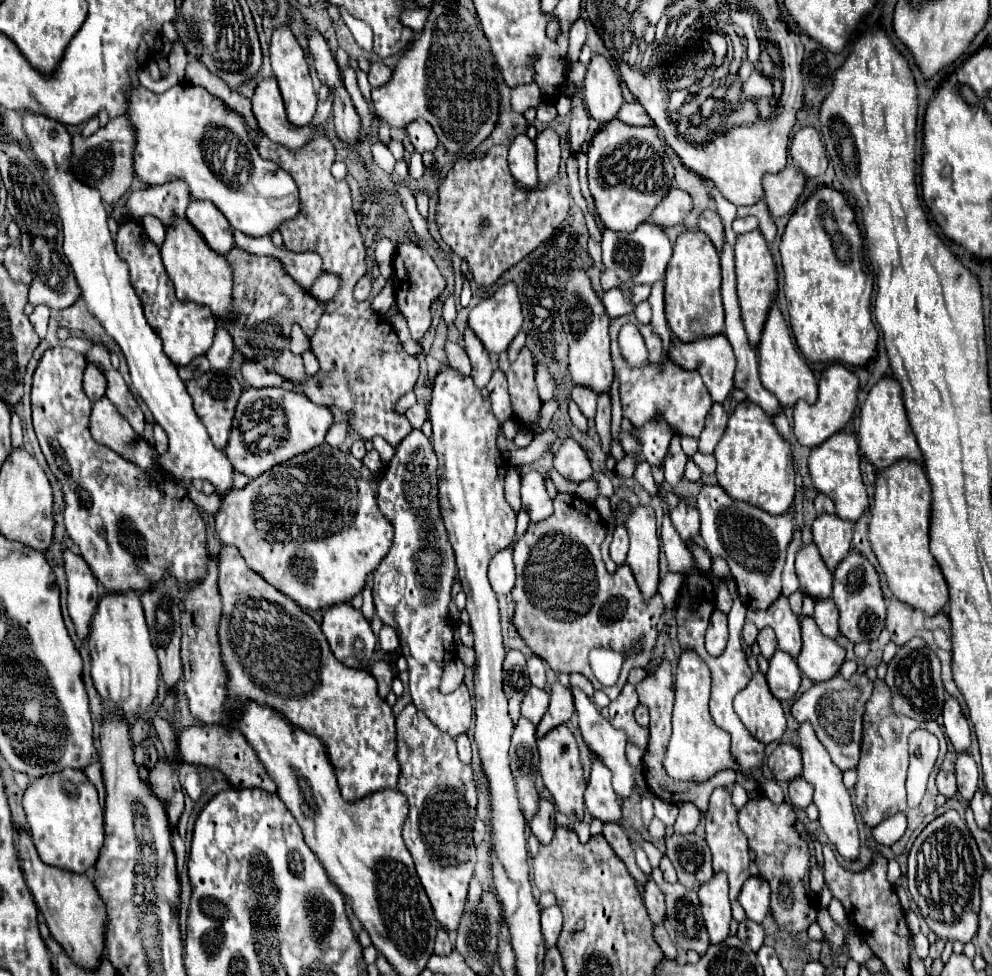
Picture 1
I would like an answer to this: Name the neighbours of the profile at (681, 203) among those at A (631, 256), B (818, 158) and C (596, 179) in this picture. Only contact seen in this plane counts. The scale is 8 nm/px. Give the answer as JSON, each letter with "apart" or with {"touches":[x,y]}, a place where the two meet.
{"A":{"touches":[656,224]},"B":"apart","C":{"touches":[659,202]}}

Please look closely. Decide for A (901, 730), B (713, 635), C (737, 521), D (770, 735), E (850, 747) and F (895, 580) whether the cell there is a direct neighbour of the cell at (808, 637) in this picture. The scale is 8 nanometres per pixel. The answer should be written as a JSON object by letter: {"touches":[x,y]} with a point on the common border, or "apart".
{"A":"apart","B":"apart","C":"apart","D":"apart","E":{"touches":[827,680]},"F":"apart"}

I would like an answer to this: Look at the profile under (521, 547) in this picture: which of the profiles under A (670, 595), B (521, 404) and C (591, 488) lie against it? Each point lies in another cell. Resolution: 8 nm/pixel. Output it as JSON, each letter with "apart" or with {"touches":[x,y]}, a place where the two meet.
{"A":{"touches":[661,598]},"B":"apart","C":{"touches":[583,499]}}

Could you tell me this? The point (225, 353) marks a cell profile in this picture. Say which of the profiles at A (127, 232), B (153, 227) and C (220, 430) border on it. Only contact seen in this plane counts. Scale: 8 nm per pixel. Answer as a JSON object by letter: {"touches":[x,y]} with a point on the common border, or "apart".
{"A":{"touches":[212,341]},"B":"apart","C":{"touches":[220,368]}}

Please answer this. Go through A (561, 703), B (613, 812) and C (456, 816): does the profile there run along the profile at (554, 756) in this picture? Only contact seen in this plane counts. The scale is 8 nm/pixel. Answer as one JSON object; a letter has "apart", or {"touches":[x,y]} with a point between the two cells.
{"A":{"touches":[552,729]},"B":{"touches":[584,793]},"C":"apart"}

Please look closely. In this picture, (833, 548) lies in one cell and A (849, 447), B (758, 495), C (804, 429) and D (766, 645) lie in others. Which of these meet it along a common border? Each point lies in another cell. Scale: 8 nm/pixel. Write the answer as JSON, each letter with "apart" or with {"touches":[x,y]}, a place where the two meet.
{"A":{"touches":[842,519]},"B":"apart","C":"apart","D":"apart"}

